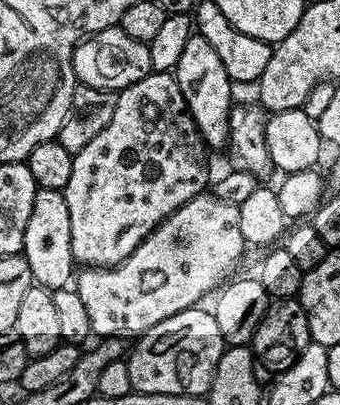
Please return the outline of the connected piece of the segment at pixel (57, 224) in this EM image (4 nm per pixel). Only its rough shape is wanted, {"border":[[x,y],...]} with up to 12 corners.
{"border":[[39,188],[22,255],[35,283],[71,285],[72,220],[66,195]]}

